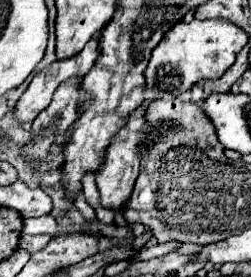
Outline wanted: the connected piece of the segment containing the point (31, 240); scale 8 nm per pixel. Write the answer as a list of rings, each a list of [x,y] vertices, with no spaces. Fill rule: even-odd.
[[[22,233],[18,245],[20,245],[22,249],[34,253],[34,251],[38,251],[40,247],[44,247],[48,241],[50,241],[50,235],[24,235],[24,233]]]

